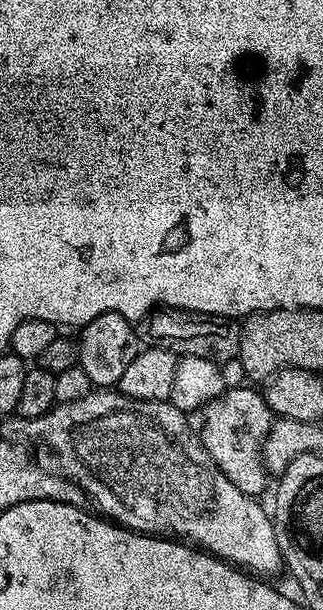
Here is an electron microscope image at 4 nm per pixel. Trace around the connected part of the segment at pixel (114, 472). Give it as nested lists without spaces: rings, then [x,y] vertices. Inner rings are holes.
[[[100,388],[88,394],[82,400],[62,402],[53,406],[47,414],[43,414],[40,418],[31,419],[27,423],[27,426],[30,437],[41,438],[52,449],[53,456],[60,461],[61,468],[59,467],[59,469],[62,471],[63,477],[75,482],[84,491],[90,502],[93,502],[97,506],[95,509],[107,519],[115,522],[117,526],[124,526],[128,530],[135,530],[138,534],[175,536],[185,543],[191,544],[207,553],[214,554],[217,558],[223,558],[231,563],[231,565],[243,568],[245,571],[251,572],[256,576],[268,576],[264,574],[272,574],[276,569],[281,569],[282,559],[280,557],[280,549],[278,548],[278,540],[276,539],[276,527],[273,519],[270,517],[269,511],[267,514],[256,503],[259,501],[253,495],[238,492],[238,488],[234,488],[234,484],[230,484],[230,480],[226,480],[226,476],[220,471],[218,464],[214,464],[214,460],[206,452],[206,448],[194,433],[185,411],[174,408],[171,402],[134,400],[130,396],[117,392],[115,389]]]

